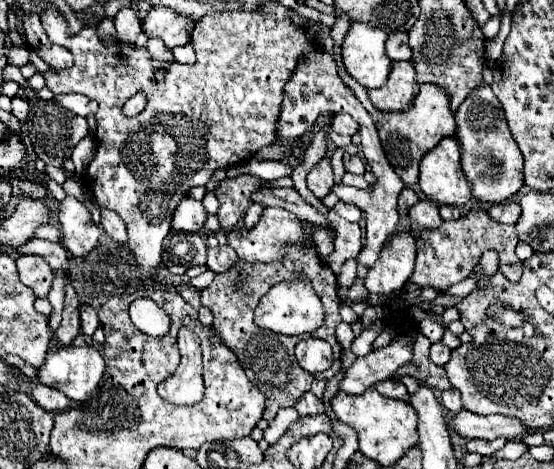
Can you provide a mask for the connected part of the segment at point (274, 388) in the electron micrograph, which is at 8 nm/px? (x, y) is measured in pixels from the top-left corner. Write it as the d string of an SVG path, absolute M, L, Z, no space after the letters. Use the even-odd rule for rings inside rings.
M309 252L309 256L299 256L295 262L283 262L283 264L249 264L239 260L227 272L217 274L215 282L201 292L201 304L213 312L213 318L215 318L213 330L219 334L221 342L227 348L233 348L233 354L239 358L239 364L245 370L247 378L253 380L253 384L257 384L257 388L267 396L265 412L263 412L263 418L267 422L271 422L281 408L295 406L295 402L305 392L311 390L311 384L317 378L333 378L341 370L341 346L335 338L337 324L341 322L341 316L339 316L341 300L337 296L337 280L331 268L325 266L319 256L313 256L313 252ZM297 274L305 276L313 284L325 308L325 324L317 332L307 334L307 338L321 338L329 342L333 348L333 364L325 372L311 374L297 364L293 350L295 350L295 344L301 340L301 336L281 336L269 330L259 330L253 324L253 308L257 306L259 298L263 298L273 284L291 280ZM237 278L241 278L241 286L237 286Z

